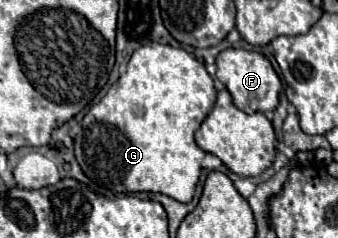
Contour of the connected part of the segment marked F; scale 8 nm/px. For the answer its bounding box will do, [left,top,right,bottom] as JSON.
[216,49,280,113]

